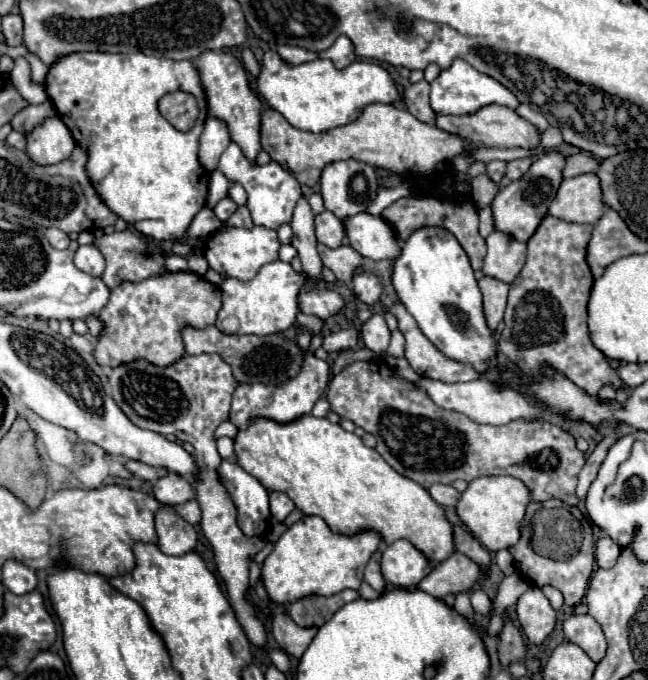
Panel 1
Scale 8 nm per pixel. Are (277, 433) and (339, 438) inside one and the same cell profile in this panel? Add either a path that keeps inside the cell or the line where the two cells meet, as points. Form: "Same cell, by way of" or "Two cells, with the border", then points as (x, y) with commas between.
Same cell, by way of (295, 433), (320, 441)

